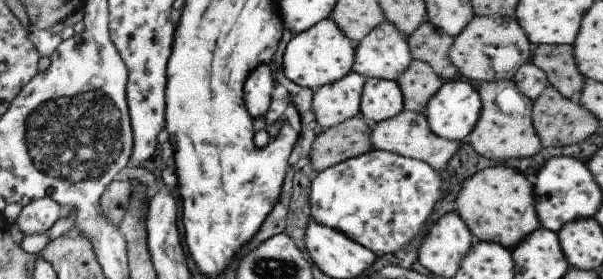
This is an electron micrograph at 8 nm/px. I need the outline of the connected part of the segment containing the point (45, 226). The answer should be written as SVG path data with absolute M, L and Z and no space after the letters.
M46 196L23 207L16 223L24 231L25 236L34 236L52 228L60 220L60 212L62 212L62 206L54 202L50 196Z

